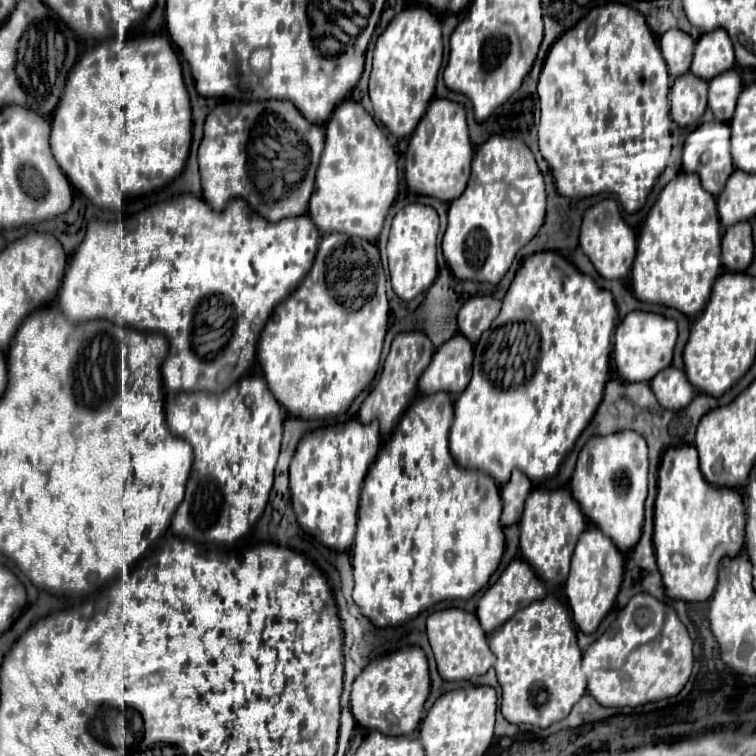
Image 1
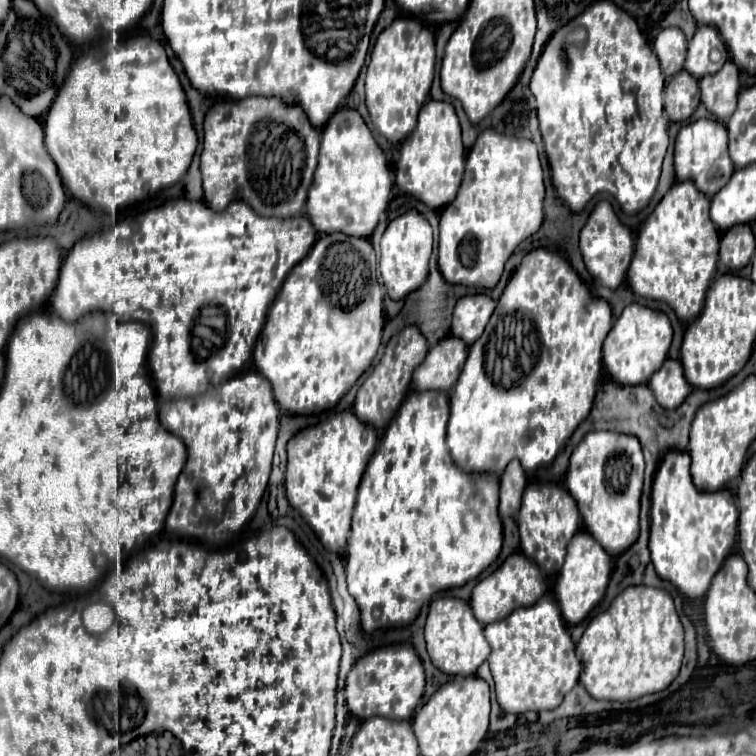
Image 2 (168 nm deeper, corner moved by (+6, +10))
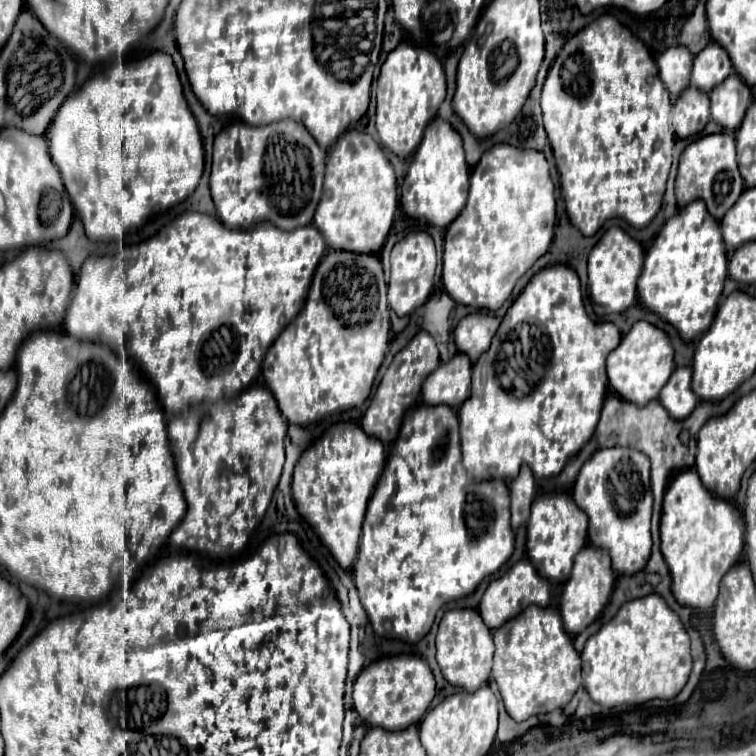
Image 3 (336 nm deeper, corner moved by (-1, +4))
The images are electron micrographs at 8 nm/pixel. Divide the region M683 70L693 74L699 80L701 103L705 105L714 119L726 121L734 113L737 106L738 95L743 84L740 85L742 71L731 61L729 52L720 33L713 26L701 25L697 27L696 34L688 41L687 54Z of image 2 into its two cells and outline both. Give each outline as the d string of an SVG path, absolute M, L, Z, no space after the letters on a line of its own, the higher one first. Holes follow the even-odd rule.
M701 25L688 41L683 70L700 80L719 71L729 59L729 52L718 30L713 26Z
M729 59L719 71L699 80L701 103L714 119L726 121L734 113L743 87L740 74L742 71Z

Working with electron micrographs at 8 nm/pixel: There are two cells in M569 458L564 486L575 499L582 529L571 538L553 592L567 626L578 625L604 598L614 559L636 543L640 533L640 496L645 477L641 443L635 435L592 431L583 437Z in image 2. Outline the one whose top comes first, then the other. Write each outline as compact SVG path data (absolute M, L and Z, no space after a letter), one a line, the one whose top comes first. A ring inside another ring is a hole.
M592 431L583 437L569 458L564 486L575 499L582 529L590 534L613 559L636 543L640 533L640 496L645 477L641 443L635 435Z
M581 529L571 538L561 573L556 575L556 593L553 592L562 614L562 620L567 626L578 625L587 619L590 612L597 607L604 598L611 573L613 573L614 559L606 553L602 545L589 533Z

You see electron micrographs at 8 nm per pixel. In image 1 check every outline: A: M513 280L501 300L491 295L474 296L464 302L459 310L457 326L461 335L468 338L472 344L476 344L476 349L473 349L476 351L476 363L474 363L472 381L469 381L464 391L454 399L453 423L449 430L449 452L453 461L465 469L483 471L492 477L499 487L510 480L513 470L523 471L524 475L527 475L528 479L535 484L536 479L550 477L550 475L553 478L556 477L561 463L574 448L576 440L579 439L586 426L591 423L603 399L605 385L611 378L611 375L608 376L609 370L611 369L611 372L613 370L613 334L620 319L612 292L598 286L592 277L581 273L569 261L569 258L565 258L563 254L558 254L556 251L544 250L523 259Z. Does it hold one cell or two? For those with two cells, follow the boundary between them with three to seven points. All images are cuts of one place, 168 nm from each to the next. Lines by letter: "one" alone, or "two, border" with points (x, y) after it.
A: two, border (501, 300), (498, 313), (475, 343)

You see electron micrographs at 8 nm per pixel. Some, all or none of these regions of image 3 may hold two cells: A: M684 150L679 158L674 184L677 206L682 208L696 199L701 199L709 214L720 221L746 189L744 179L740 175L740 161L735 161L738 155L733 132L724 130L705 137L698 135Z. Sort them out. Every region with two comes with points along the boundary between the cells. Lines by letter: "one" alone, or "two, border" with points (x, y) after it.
A: one

